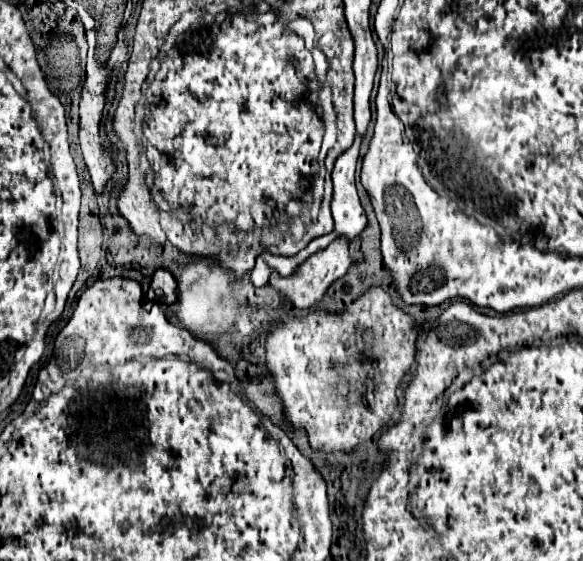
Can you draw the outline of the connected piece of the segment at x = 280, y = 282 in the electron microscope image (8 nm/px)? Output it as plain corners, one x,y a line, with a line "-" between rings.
338,239
336,243
330,243
326,249
322,251
316,251
314,255
310,255
300,267
296,273
292,273
290,277
282,277
282,275
276,275
276,271
270,275
270,285
276,287
286,299
292,301
294,307
300,307
300,309
312,309
316,307
316,303
324,297
326,289
340,277
346,275
346,271
350,269
352,265
352,257
348,253
348,241
346,239

